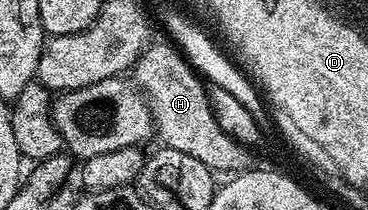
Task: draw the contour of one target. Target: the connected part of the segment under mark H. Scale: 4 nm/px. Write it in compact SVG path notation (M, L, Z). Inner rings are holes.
M166 42L163 43L151 43L142 53L142 57L134 63L132 69L133 83L144 93L146 102L150 106L150 112L154 115L154 130L157 139L162 139L167 144L163 145L170 152L179 152L184 158L204 162L204 166L208 166L215 173L237 174L247 171L251 167L251 149L238 140L234 140L221 129L220 123L214 117L213 108L207 96L207 85L203 83L198 73L188 65L187 60L176 47Z

